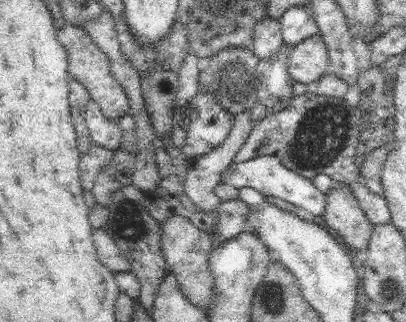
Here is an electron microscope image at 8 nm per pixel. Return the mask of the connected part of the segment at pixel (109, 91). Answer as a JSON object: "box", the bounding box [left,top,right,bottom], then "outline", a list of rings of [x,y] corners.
{"box":[56,20,130,122],"outline":[[[68,20],[60,30],[56,30],[56,42],[68,54],[68,76],[72,76],[76,82],[80,82],[88,90],[90,100],[94,100],[100,106],[100,112],[112,122],[126,116],[130,112],[130,102],[126,98],[124,86],[120,86],[120,82],[112,76],[108,58],[92,44],[92,38],[88,36],[88,32],[72,26],[72,22]]]}

